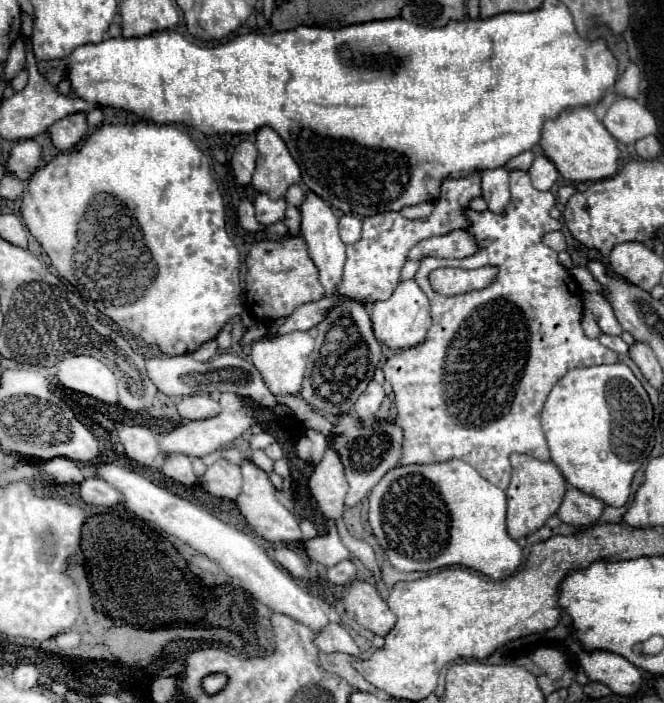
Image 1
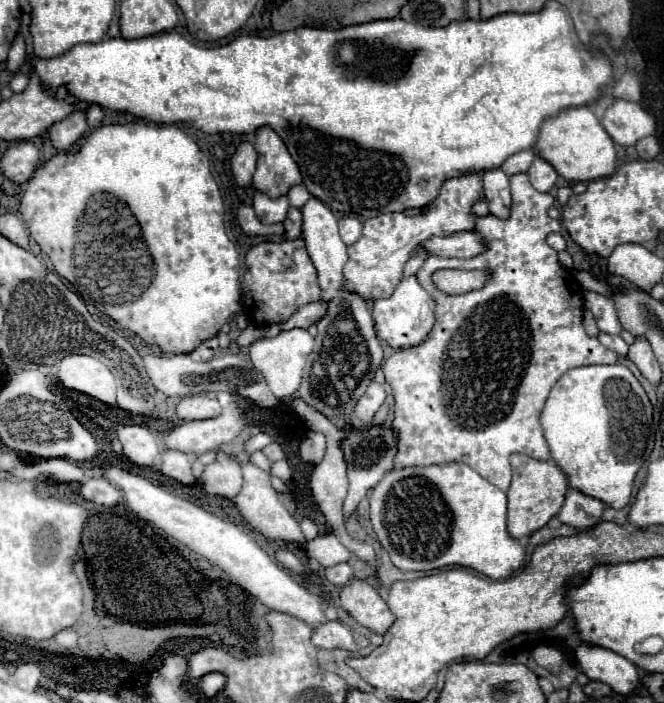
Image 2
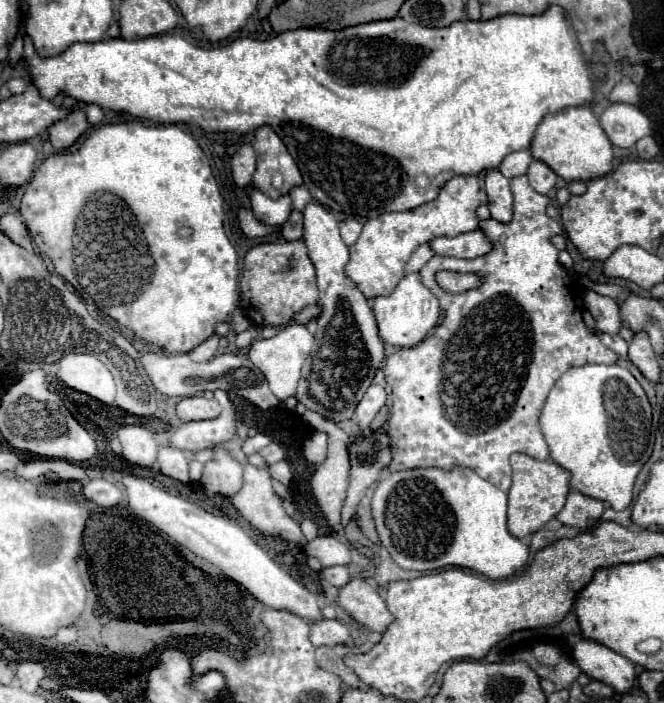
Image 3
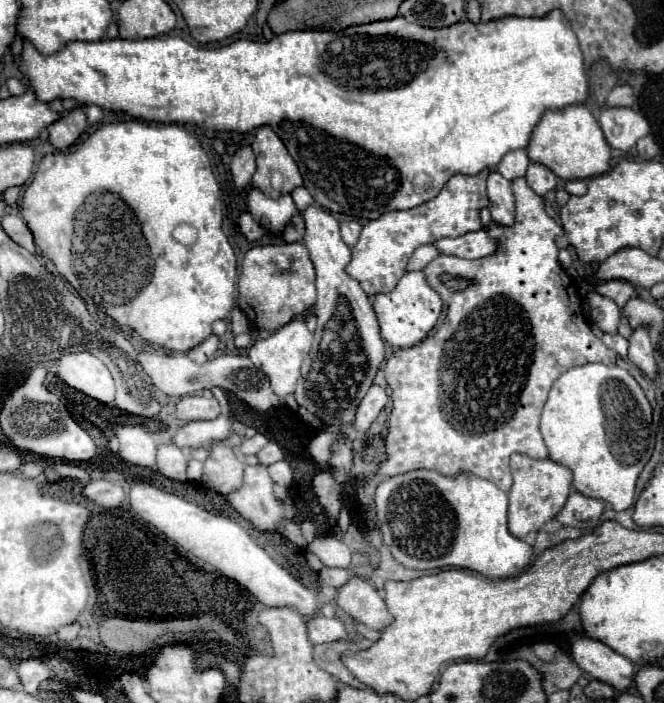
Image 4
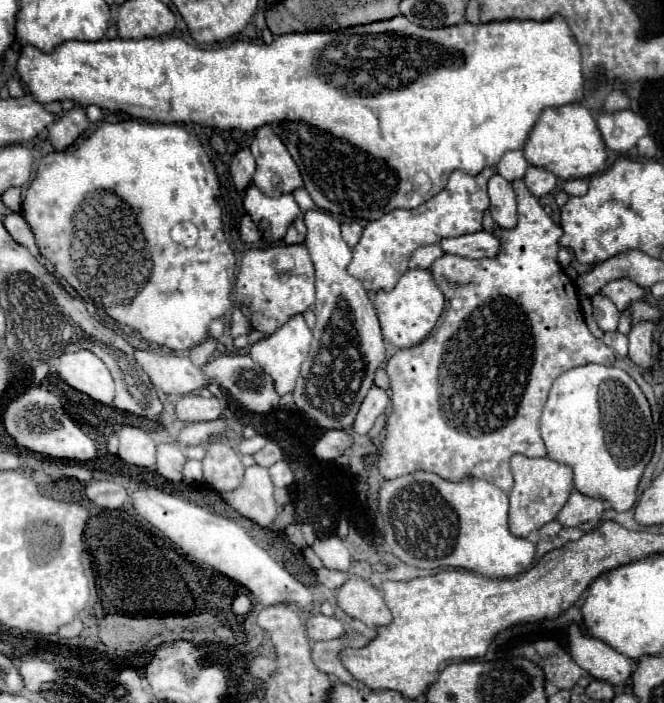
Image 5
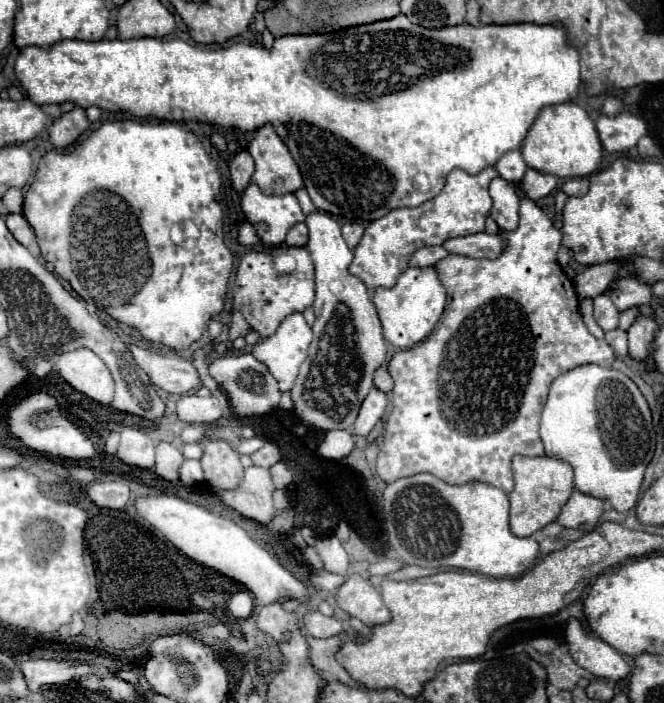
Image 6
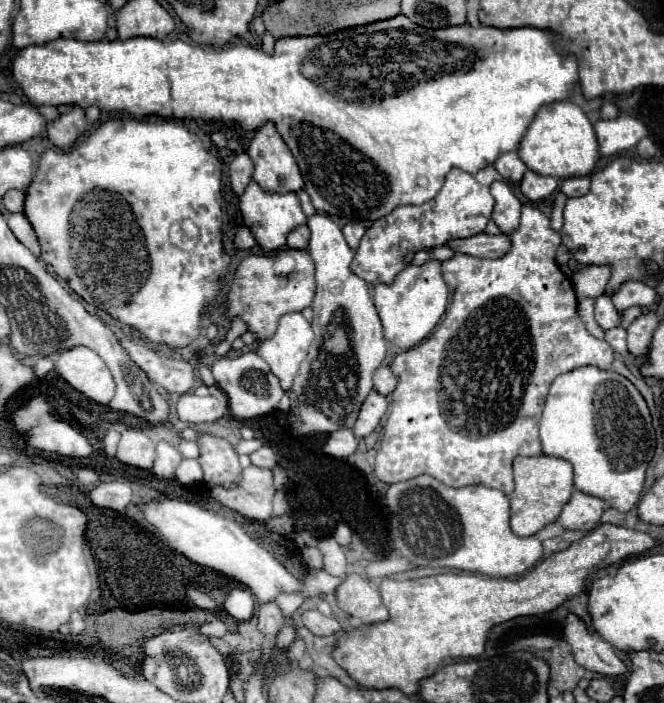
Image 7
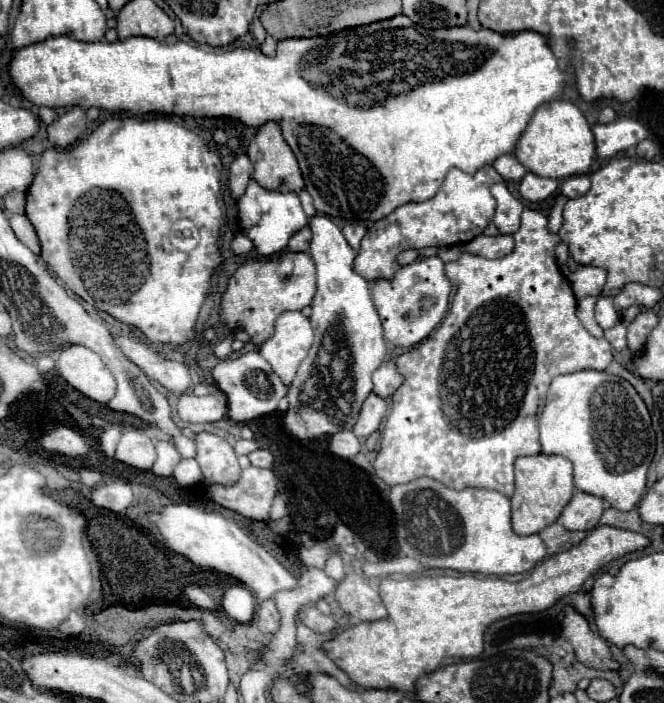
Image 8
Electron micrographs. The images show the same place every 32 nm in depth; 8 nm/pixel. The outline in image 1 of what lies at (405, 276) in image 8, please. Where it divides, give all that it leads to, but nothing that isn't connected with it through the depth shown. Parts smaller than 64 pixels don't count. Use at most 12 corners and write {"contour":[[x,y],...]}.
{"contour":[[404,280],[374,302],[376,338],[392,350],[418,346],[432,326],[430,300]]}

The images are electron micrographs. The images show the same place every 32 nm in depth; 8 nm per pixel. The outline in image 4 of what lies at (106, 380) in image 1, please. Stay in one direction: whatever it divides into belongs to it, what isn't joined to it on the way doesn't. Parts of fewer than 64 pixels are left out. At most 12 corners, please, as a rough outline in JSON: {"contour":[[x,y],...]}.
{"contour":[[90,352],[64,354],[58,376],[102,404],[114,380]]}

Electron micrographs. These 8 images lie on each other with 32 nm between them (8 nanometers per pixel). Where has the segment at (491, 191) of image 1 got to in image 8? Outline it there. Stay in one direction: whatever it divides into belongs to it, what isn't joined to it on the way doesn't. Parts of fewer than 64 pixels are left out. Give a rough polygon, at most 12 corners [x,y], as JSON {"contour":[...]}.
{"contour":[[504,184],[492,186],[494,226],[514,234],[522,220],[522,202]]}

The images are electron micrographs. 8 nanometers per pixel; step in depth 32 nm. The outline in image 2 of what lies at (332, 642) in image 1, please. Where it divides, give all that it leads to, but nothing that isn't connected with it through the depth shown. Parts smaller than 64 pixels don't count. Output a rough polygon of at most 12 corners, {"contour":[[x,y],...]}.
{"contour":[[336,620],[312,630],[318,648],[358,650],[350,630]]}

